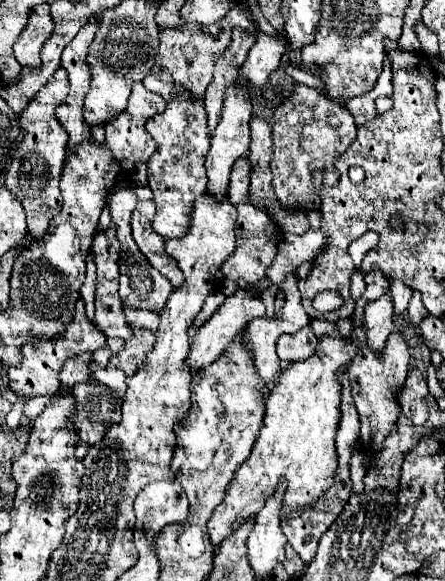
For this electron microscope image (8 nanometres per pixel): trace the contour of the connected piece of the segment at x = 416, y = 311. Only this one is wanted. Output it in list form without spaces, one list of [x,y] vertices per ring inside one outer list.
[[[413,293],[411,301],[409,301],[407,313],[409,313],[409,319],[411,319],[415,325],[421,323],[421,319],[425,317],[425,307],[423,307],[423,301],[421,301],[421,293]]]

